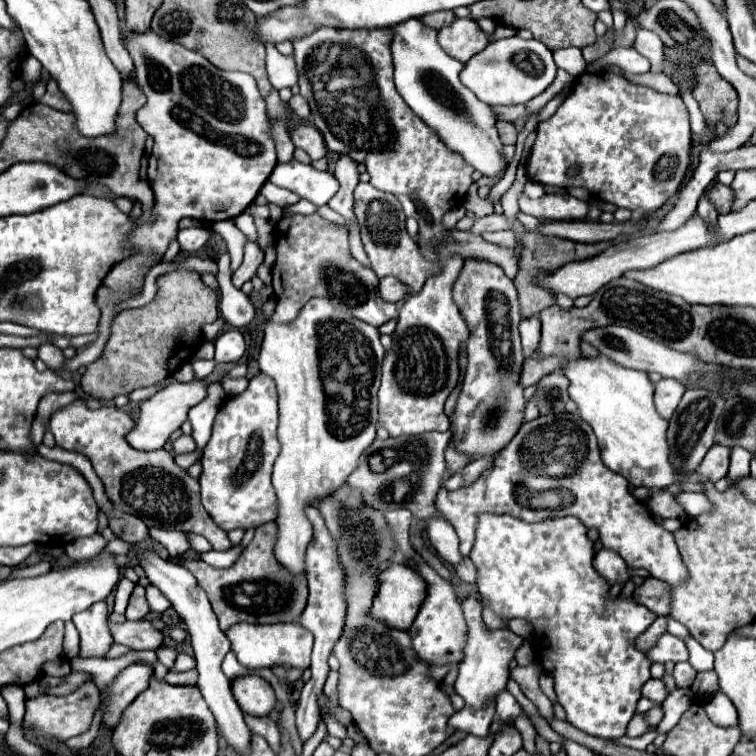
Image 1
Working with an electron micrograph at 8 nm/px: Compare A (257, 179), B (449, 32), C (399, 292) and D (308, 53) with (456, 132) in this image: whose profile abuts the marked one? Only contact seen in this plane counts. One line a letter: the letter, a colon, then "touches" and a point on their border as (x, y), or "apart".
A: apart
B: touches (445, 51)
C: apart
D: touches (416, 113)

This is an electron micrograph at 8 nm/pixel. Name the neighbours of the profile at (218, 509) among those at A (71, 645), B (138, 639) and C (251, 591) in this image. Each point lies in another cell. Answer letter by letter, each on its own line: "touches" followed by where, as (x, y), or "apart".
A: apart
B: apart
C: touches (264, 523)

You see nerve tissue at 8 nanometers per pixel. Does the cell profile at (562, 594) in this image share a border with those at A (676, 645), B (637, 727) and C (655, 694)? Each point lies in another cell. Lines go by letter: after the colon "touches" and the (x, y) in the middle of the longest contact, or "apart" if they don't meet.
A: touches (649, 658)
B: touches (628, 723)
C: touches (643, 686)

